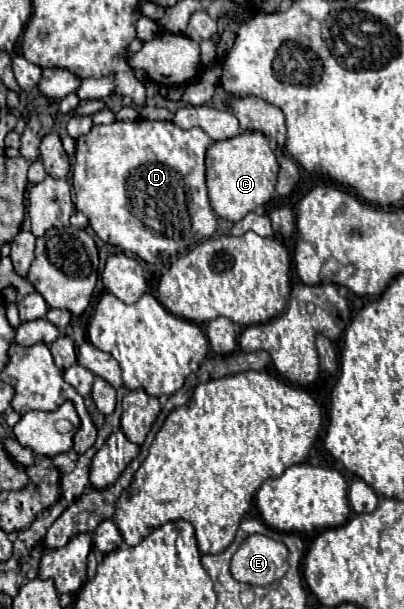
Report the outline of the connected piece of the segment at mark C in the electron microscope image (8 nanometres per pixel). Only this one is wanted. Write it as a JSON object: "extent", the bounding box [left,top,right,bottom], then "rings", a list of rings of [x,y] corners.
{"extent":[205,131,277,221],"rings":[[[245,131],[237,137],[213,141],[205,157],[209,201],[215,213],[229,221],[239,221],[249,211],[271,201],[277,183],[277,159],[267,143],[267,137],[259,131]]]}

